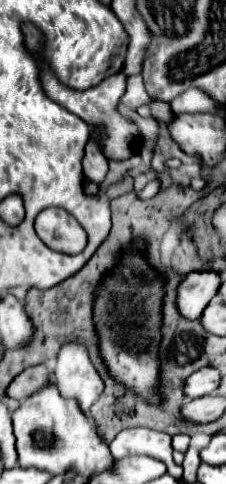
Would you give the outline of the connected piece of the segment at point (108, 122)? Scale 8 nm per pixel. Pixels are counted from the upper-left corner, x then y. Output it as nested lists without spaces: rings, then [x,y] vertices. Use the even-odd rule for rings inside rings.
[[[40,62],[41,87],[45,91],[45,95],[49,95],[49,99],[61,103],[65,109],[73,111],[75,115],[79,115],[89,127],[93,127],[95,141],[101,145],[103,155],[109,161],[125,161],[129,157],[133,157],[139,151],[141,145],[141,131],[139,127],[125,115],[121,115],[119,111],[119,99],[125,93],[127,75],[125,73],[115,73],[107,79],[103,79],[99,85],[84,91],[73,91],[73,89],[65,89],[57,77],[51,72],[46,62]]]

